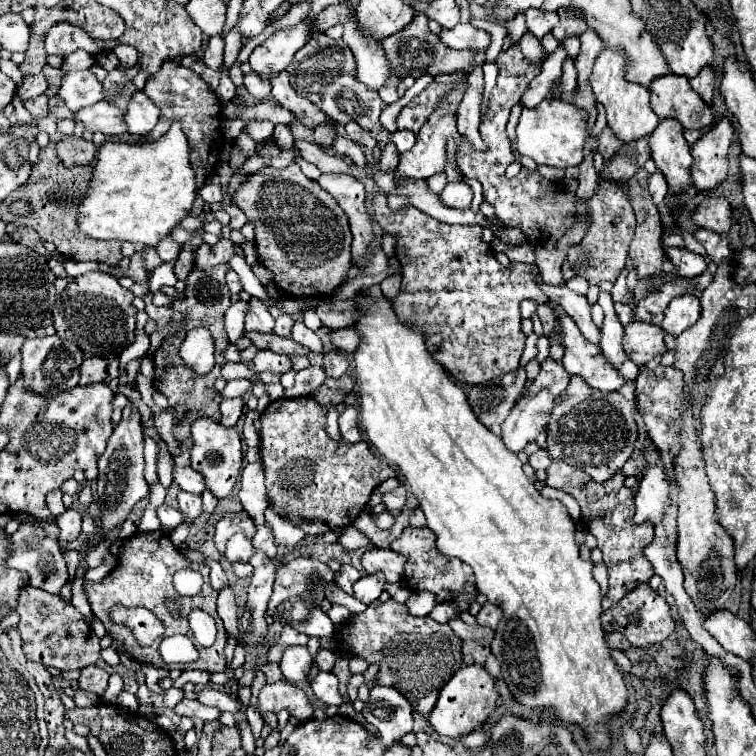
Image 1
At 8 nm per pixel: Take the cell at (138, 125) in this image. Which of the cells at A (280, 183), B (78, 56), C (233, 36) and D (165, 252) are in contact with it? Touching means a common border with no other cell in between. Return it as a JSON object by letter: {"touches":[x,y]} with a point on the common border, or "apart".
{"A":"apart","B":"apart","C":"apart","D":"apart"}

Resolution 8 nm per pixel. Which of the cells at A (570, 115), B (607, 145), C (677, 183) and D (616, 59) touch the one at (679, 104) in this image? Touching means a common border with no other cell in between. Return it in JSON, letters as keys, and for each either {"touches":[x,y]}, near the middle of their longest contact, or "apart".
{"A":"apart","B":"apart","C":{"touches":[675,120]},"D":{"touches":[651,107]}}

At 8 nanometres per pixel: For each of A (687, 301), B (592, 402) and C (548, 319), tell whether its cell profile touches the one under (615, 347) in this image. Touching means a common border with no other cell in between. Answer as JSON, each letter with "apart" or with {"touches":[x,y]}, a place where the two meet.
{"A":"apart","B":"apart","C":"apart"}

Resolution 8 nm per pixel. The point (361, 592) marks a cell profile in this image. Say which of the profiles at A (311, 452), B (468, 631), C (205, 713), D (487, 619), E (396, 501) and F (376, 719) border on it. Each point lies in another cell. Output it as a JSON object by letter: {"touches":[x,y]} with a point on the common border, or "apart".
{"A":"apart","B":"apart","C":"apart","D":"apart","E":"apart","F":"apart"}

